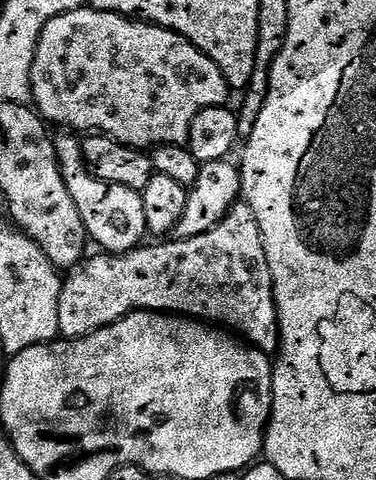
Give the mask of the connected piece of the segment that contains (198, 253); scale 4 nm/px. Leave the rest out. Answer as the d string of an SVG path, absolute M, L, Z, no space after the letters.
M236 203L226 218L218 222L218 226L206 234L198 234L198 238L172 238L167 242L150 244L123 254L96 254L100 256L93 260L85 259L75 271L63 277L58 298L58 326L63 339L76 340L94 330L102 330L107 324L118 322L132 312L167 312L231 330L251 347L269 354L279 353L280 327L270 278L270 262L266 262L262 230L249 204Z

